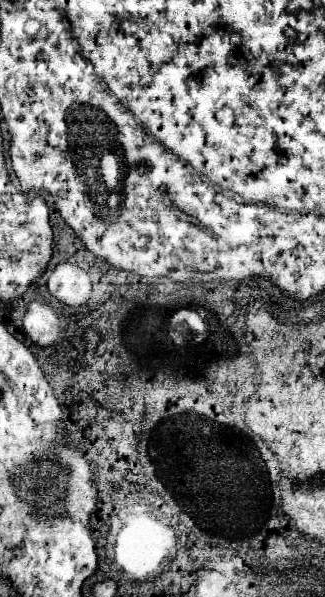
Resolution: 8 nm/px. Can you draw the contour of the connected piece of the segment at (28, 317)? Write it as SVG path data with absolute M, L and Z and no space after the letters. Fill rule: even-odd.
M33 300L27 308L23 324L27 336L41 346L49 346L59 340L59 316L47 302Z

